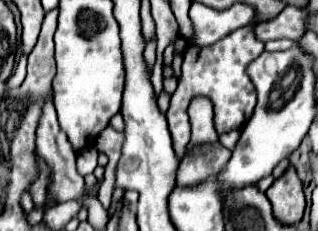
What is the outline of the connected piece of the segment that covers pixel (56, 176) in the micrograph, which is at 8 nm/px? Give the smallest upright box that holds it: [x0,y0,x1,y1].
[37,101,85,205]

